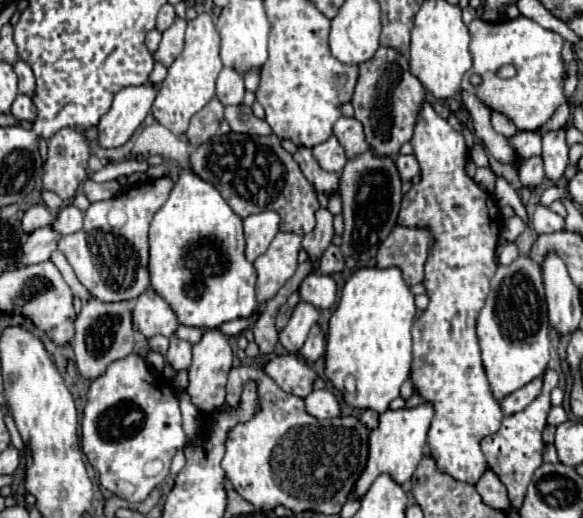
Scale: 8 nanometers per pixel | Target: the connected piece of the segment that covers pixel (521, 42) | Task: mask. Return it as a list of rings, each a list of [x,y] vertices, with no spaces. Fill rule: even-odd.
[[[519,16],[503,24],[475,18],[469,24],[469,34],[471,34],[469,50],[473,56],[473,66],[463,76],[461,88],[475,94],[491,110],[505,114],[509,120],[517,124],[519,130],[533,132],[541,124],[545,124],[555,112],[555,108],[565,102],[563,96],[565,64],[561,60],[563,38],[557,32],[547,30],[525,16]],[[503,64],[513,64],[517,68],[517,76],[505,80],[499,78],[497,72]],[[471,74],[479,74],[483,82],[479,86],[471,86],[469,84]]]

